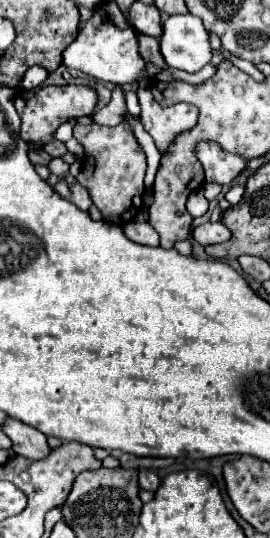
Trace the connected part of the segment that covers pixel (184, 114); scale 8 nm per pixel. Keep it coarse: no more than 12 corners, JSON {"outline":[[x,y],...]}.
{"outline":[[148,79],[136,93],[142,125],[166,151],[180,131],[196,123],[194,105],[162,109],[150,93]]}

